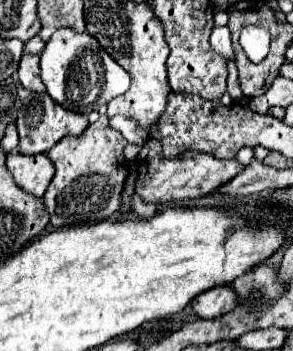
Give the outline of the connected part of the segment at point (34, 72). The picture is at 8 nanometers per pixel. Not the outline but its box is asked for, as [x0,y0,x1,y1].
[18,53,44,91]

